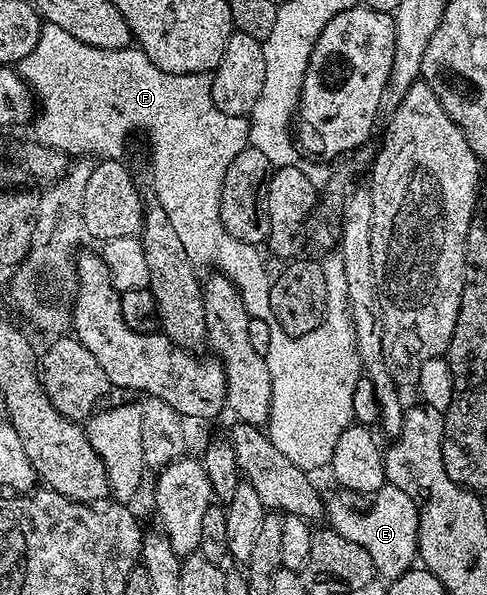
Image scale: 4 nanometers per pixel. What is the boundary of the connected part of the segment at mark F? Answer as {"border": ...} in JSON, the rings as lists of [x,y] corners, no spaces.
{"border":[[[44,23],[41,26],[38,45],[34,45],[32,52],[19,63],[18,70],[24,76],[24,82],[32,88],[35,98],[38,100],[38,114],[34,119],[34,128],[36,127],[35,138],[46,147],[53,147],[55,151],[63,151],[69,157],[93,157],[92,155],[96,155],[95,157],[99,157],[100,159],[120,159],[123,156],[124,146],[128,143],[128,138],[135,131],[145,131],[148,134],[148,143],[152,146],[152,185],[156,189],[157,199],[155,200],[162,209],[166,209],[166,217],[170,217],[170,222],[174,224],[174,230],[177,231],[178,238],[182,240],[182,246],[186,249],[186,253],[190,256],[192,262],[196,264],[197,268],[217,267],[220,270],[217,272],[223,278],[230,280],[238,289],[238,293],[243,299],[244,308],[248,311],[249,318],[264,320],[270,327],[269,352],[265,356],[271,379],[271,417],[266,424],[267,436],[278,447],[280,453],[283,453],[291,463],[294,463],[296,467],[303,469],[307,473],[314,473],[314,470],[322,467],[327,468],[332,462],[334,448],[338,443],[338,439],[345,432],[345,429],[353,424],[354,388],[364,371],[363,363],[357,349],[352,311],[348,308],[348,292],[343,289],[337,289],[337,291],[336,289],[330,289],[328,291],[327,311],[323,315],[318,328],[310,330],[309,333],[295,336],[290,335],[278,325],[277,319],[273,317],[273,309],[270,304],[272,279],[270,278],[270,274],[268,275],[267,269],[264,268],[264,259],[260,256],[261,248],[254,243],[238,241],[230,233],[226,233],[226,229],[222,225],[222,217],[220,216],[222,181],[226,177],[226,169],[230,169],[234,157],[238,157],[238,153],[242,153],[242,149],[249,146],[247,118],[242,115],[227,115],[226,113],[222,113],[222,109],[218,109],[218,105],[214,105],[211,74],[175,75],[174,73],[166,73],[162,69],[158,69],[158,65],[154,65],[154,61],[150,61],[150,57],[146,57],[146,53],[137,49],[135,46],[129,45],[123,47],[120,51],[98,49],[94,45],[86,45],[82,41],[78,41],[78,37],[70,37],[70,33],[66,33],[66,29],[58,29],[58,25],[54,25],[53,23]]]}

